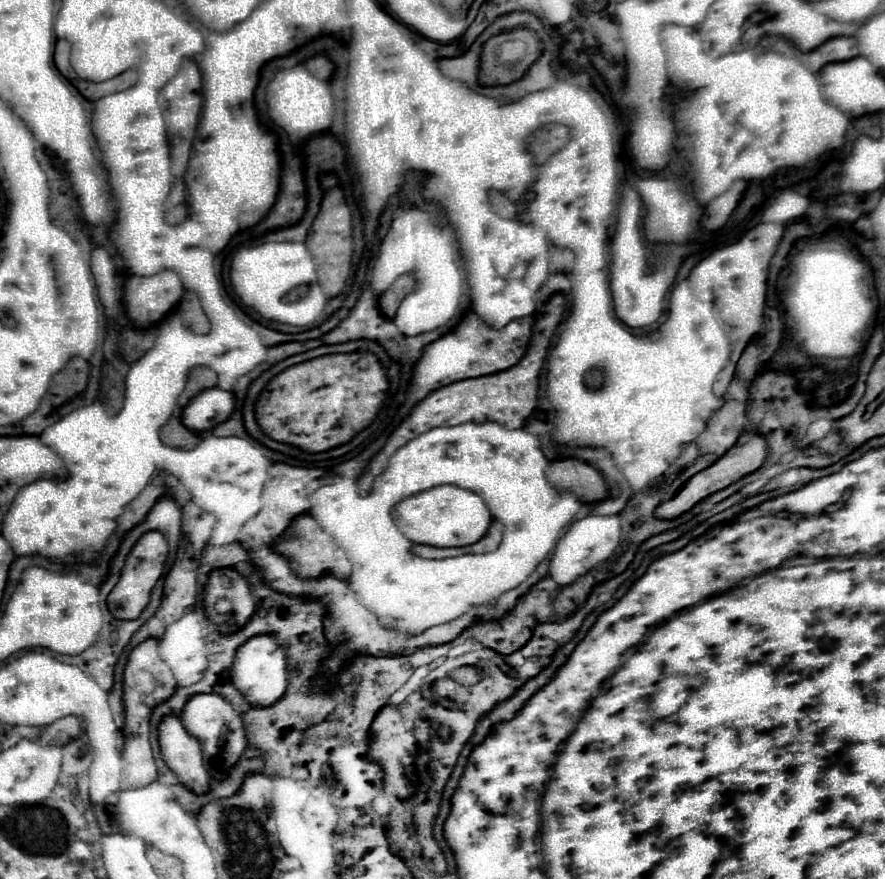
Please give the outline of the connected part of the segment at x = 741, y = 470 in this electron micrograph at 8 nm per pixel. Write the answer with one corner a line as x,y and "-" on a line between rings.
741,433
741,437
737,439
737,443
735,443
723,457
719,457
713,465
709,465
707,469
703,469
703,471
699,471
697,475
693,475
673,499
661,503
661,505
655,509
655,517
659,517
659,519
675,519
675,517
679,517
681,513
689,511
695,503
699,503
703,497
707,497
707,495
715,493
715,491
719,491
719,489
735,483
735,481
741,479
743,475
749,475
749,473
757,471
757,469
763,465
765,457
767,457
765,437
763,437
763,435
757,435
757,433

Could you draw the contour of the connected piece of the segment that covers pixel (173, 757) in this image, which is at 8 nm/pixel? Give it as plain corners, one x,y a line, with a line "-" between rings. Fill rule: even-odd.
167,715
161,719
159,745
163,761
173,773
177,773
179,781
185,781
185,785
189,785
189,789
197,789
197,793
205,793
205,789
209,789
209,773
203,767
201,745
185,731
179,717

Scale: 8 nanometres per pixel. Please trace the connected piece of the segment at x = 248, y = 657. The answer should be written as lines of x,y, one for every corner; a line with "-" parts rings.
269,633
247,639
235,653
235,661
231,665
231,677
233,677
233,685
241,689
241,693
251,705
257,707
273,705
287,689
287,661
285,661
283,647

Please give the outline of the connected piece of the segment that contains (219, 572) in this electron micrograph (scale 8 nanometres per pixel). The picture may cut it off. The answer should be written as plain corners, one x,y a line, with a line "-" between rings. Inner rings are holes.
219,567
209,573
209,581
205,585
205,611
221,633
235,633
241,629
241,625
245,625
245,621
253,615
253,609
255,601
247,579
237,569
-
219,599
229,599
233,603
231,611
217,613
215,603

